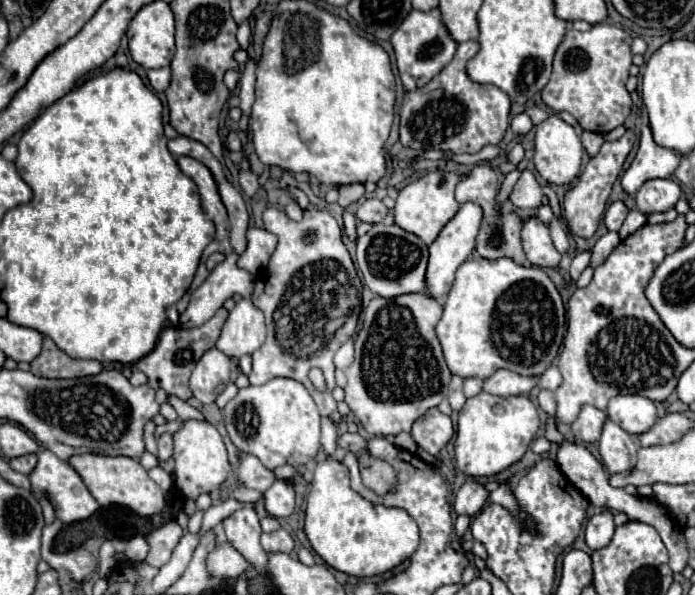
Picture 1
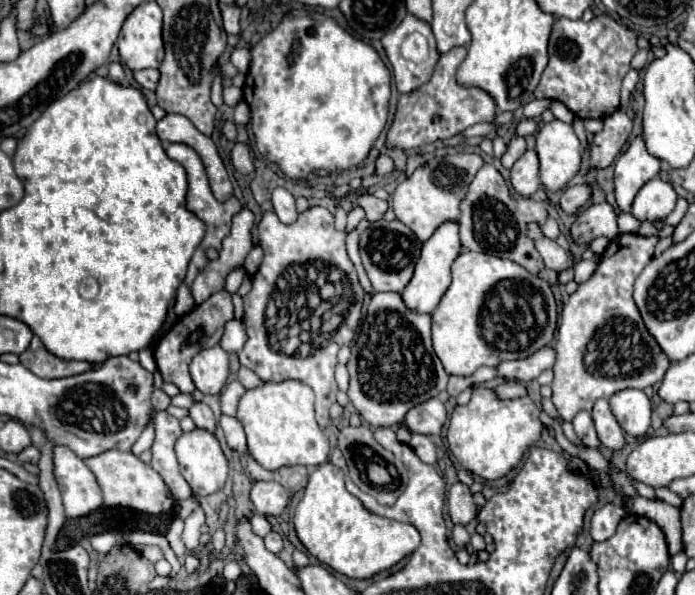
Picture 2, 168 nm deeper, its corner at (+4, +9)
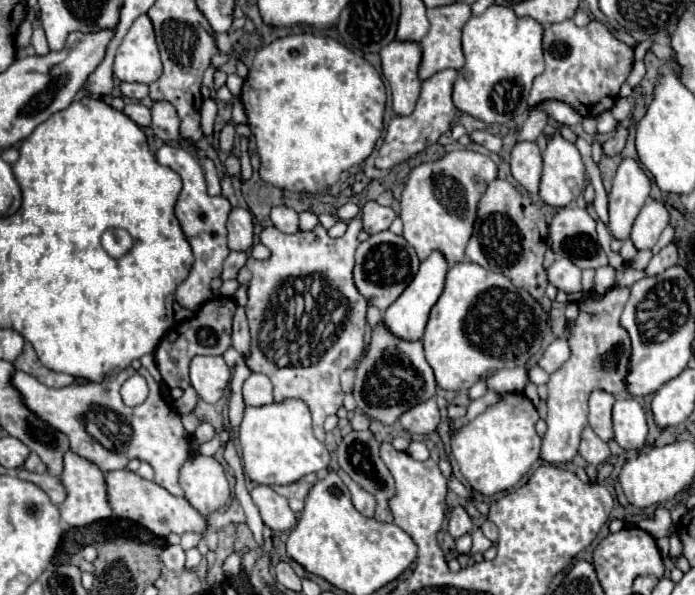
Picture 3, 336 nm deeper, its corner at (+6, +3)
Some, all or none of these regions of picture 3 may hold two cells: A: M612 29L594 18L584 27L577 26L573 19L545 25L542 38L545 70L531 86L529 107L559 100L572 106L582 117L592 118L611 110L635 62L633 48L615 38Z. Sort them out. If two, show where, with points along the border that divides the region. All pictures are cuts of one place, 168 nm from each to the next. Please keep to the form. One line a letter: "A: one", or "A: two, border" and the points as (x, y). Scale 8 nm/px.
A: one

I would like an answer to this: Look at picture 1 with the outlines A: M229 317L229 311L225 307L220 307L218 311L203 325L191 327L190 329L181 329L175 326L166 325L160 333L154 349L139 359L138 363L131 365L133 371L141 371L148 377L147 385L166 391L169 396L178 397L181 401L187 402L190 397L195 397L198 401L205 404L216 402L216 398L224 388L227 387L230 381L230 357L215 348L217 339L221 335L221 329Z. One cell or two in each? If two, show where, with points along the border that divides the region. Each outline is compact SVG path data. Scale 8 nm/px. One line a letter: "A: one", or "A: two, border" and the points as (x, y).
A: two, border (214, 348), (210, 348), (195, 363), (191, 370), (188, 386), (193, 395)

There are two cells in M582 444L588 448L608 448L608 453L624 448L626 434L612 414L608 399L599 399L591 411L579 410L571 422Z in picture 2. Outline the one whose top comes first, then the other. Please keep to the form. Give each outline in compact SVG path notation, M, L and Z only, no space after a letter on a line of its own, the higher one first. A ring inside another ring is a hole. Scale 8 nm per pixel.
M608 399L596 401L591 413L602 450L606 451L605 448L608 448L610 454L622 450L627 444L627 435L612 414Z
M579 410L571 423L574 431L576 431L576 435L578 435L584 446L594 449L601 448L591 411Z

